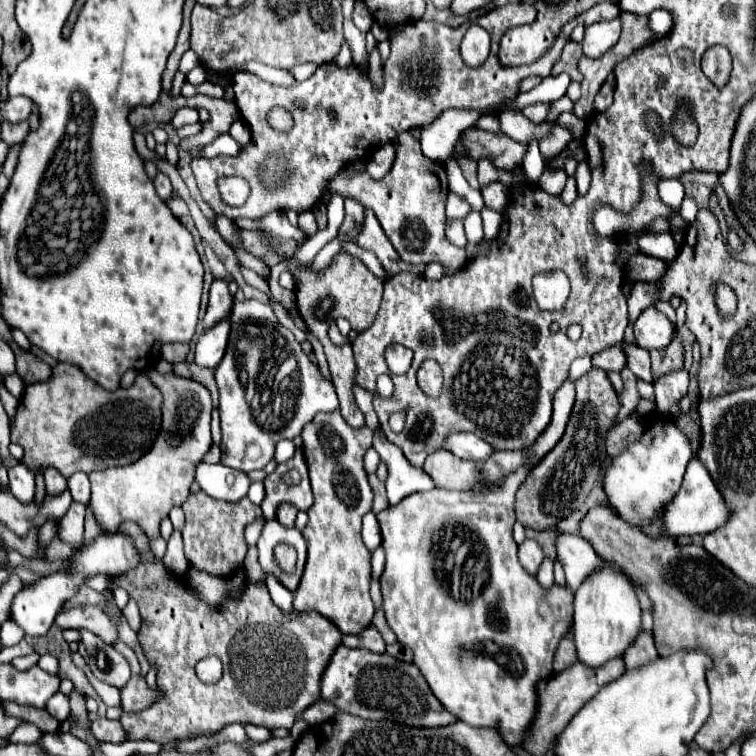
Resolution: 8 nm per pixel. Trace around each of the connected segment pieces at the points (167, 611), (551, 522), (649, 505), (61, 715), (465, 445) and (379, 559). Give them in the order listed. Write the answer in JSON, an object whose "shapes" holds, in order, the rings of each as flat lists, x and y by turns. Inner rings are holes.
{"shapes":[[[142,562,132,572,112,578,110,590,116,588,124,588,140,606,142,630,138,638,150,664,158,668,158,686,166,694,160,702,142,712,122,714,120,724,126,732,126,740,154,740,166,744,176,738,186,738,192,732,220,730,222,726,234,722,290,730,296,716,320,700,320,678,342,638,342,632,338,632,336,626,332,626,332,622,328,622,322,614,284,612,272,602,268,590,262,586,248,586,242,590,238,598,230,600,230,608,228,600,218,608,212,608,198,598,184,578,168,572,162,562],[208,654,222,660,222,678,216,684,204,684,194,674,196,662]],[[592,368,584,374,584,378,576,380,576,404,564,438,542,458,542,462,530,472,528,480,516,492,516,522,534,530,550,530,586,502,586,496,598,480,602,462,606,460,606,432,616,422,616,414,618,394,614,392,604,370]],[[652,416,652,418,644,418,642,420,642,436,638,442,630,442,622,454,618,458,612,458,612,464,606,468,604,478,602,478,602,488,604,494,608,498,608,504,618,512,618,516,632,526,644,528,650,522,654,522,668,506,668,502,672,502,674,494,678,494,682,478,684,478,684,470,686,464,692,458,692,446,688,442,688,438,684,436,684,432,678,428,678,422,672,418,662,418,662,416]],[[58,692,54,694,48,702,46,702,46,710,48,714,52,714,58,722,66,722,70,718,70,704,68,704,68,696]],[[460,432,460,434,450,434,448,440,444,442,444,450,456,454,458,458,466,460,486,460,494,450,488,446,488,442,480,440,476,434]],[[378,546,378,548,372,552,372,578,380,578,382,568,384,568,384,548]]]}

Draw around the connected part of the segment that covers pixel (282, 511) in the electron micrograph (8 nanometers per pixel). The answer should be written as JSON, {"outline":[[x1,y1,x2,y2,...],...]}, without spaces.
{"outline":[[280,504,278,510,276,510,276,520,278,520,282,526,292,528,294,522,296,522,296,514,298,514,298,510,296,510,292,504]]}

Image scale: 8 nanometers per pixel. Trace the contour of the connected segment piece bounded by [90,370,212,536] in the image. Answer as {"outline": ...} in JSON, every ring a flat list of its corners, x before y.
{"outline":[[156,370,146,372,150,376,150,382,158,386,162,392,162,424,160,424,160,434,156,436,156,442,152,444,152,450,144,454,140,460,120,466,120,468,106,468,100,472,90,474,90,484,92,484,92,508,98,518,98,522,108,530,116,532,118,526,126,520,136,522,148,536,158,536,160,522,168,516,168,512,174,506,182,506,184,498,190,494,190,484,194,482,194,468,202,460,202,456,210,450,210,412,212,412,212,398,206,386,202,386,196,380,190,378,180,378,176,374,160,374]]}

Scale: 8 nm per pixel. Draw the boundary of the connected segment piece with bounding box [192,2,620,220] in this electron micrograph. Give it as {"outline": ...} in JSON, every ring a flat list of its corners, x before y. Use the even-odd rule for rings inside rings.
{"outline":[[516,2,508,6,500,6,476,20,476,24,484,26,492,34,492,52,490,58,486,60,484,66,480,68,468,68,464,66,458,50,460,50,460,40,464,32,468,30,468,22,464,22,458,28,450,28,446,24,438,22,412,22,404,28,404,32,394,38,390,58,382,64,382,78,384,86,376,90,372,86,370,76,366,74,364,68,360,66,336,66,336,64,324,64,320,66,310,78,306,78,300,84,292,86,278,86,264,82,252,74,236,74,232,80,234,88,234,100,238,104,238,110,244,118,244,122,250,126,252,140,246,146,246,150,238,158,230,156,216,156,212,160,206,158,194,158,192,160,192,170,198,182,198,188,202,192,202,198,210,204,210,208,216,214,222,214,230,220,234,218,262,218,264,214,272,210,284,210,284,208,294,208,298,212,310,210,322,196,328,184,328,176,336,176,340,168,344,168,350,162,356,160,368,160,370,152,384,146,392,144,394,138,400,132,406,132,416,126,428,126,432,124,444,110,448,108,464,108,464,110,480,110,482,114,494,114,504,104,512,98,518,96,520,92,520,82,528,76,550,76,550,70,554,62,560,58,562,48,566,46,568,34,578,26,590,26,600,20,613,19,620,15,618,4,612,2,600,2,592,6,592,10,586,10,584,14,576,16,574,20,564,26,564,30,556,36,556,42,548,54,540,56,534,64,528,66,518,66,518,68,508,68,502,66,498,60,498,44,500,38,506,30,520,26,520,24,530,24,536,18,534,6],[294,100,302,100,306,108,300,112,294,108],[282,106,290,110,294,126,288,132,274,130,266,114,270,108],[330,110,336,112,336,120,330,120,328,114],[280,152,288,160,288,168,296,176,304,176,304,202,284,202,282,194,278,190,264,190,268,194,266,200,262,200,262,194,258,192,260,180,260,166,270,154],[220,176,242,176,248,178,252,194,246,206,232,208,226,202,222,202,220,192,218,192,218,178]]}

